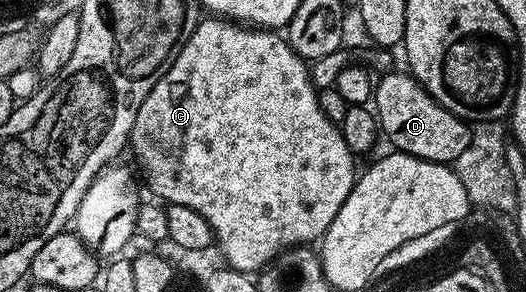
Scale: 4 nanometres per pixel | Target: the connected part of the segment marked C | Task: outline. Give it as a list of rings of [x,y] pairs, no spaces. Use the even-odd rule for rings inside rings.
[[[224,18],[205,19],[198,23],[191,38],[187,38],[171,70],[167,70],[167,74],[159,78],[151,94],[147,94],[143,106],[139,106],[139,114],[135,114],[135,126],[129,132],[129,144],[131,152],[133,148],[142,170],[145,171],[145,180],[149,183],[150,190],[155,195],[162,196],[157,198],[166,205],[178,204],[195,210],[195,214],[202,216],[211,226],[216,247],[221,247],[221,252],[225,255],[224,263],[234,268],[236,272],[257,274],[270,260],[276,260],[284,249],[309,246],[320,241],[331,226],[331,222],[335,222],[339,206],[347,202],[347,194],[351,194],[353,189],[355,153],[347,146],[347,142],[343,142],[340,127],[333,124],[331,118],[327,118],[327,114],[323,114],[317,97],[318,89],[313,87],[309,77],[309,64],[302,60],[299,54],[295,54],[295,50],[284,35],[273,30],[242,26]]]

